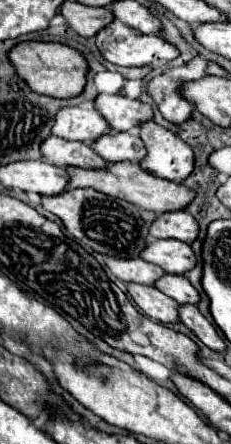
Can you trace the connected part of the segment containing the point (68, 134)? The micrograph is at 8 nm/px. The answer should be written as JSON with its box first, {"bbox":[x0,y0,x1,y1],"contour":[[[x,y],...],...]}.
{"bbox":[51,108,107,144],"contour":[[[61,108],[55,114],[55,124],[51,134],[65,140],[81,140],[93,144],[101,134],[107,132],[107,122],[97,114],[97,110],[83,108]]]}

